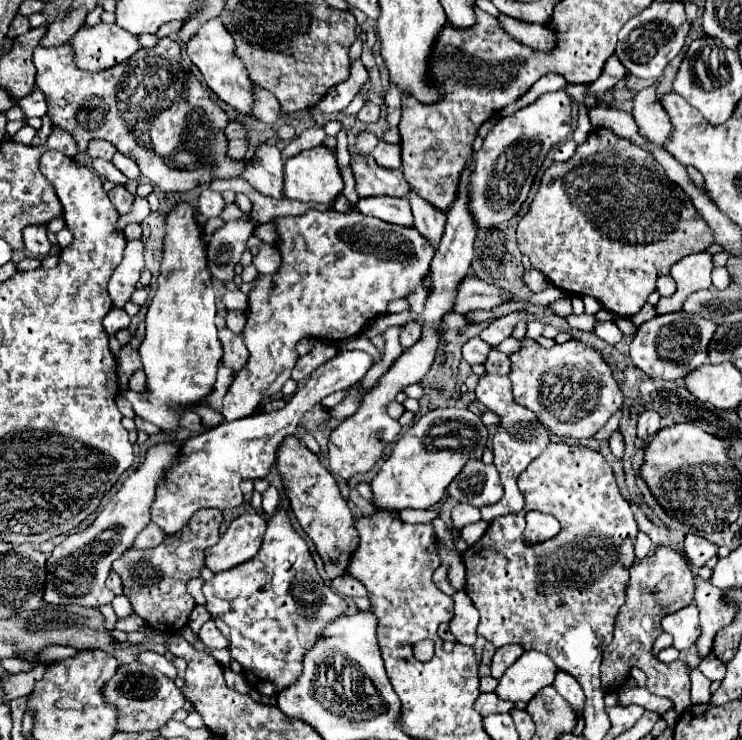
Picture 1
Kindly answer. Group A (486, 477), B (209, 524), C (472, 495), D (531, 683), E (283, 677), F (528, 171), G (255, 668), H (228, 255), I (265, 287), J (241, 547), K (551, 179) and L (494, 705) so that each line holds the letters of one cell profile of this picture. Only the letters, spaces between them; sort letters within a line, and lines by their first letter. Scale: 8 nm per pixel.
A C
B
D
E G
F
H
I
J
K
L

